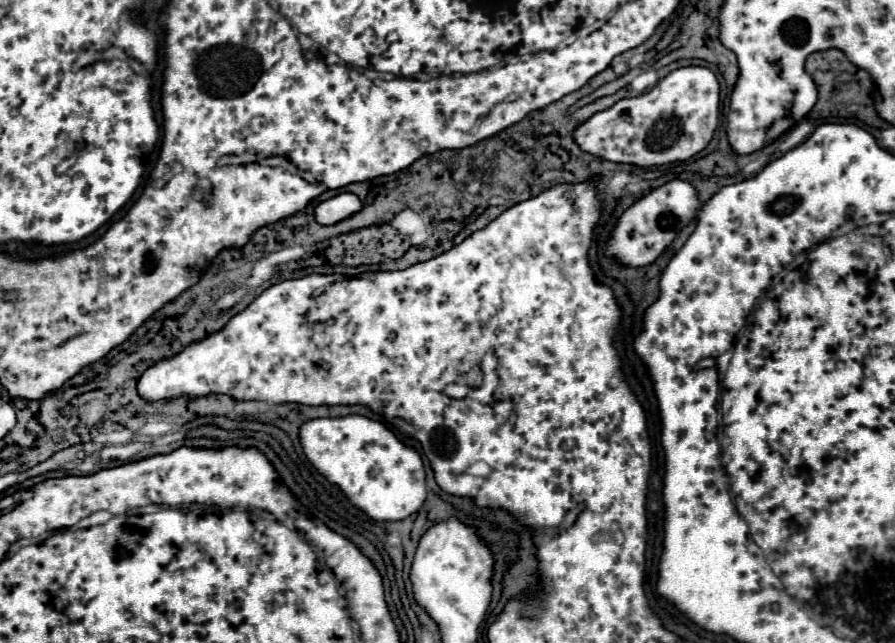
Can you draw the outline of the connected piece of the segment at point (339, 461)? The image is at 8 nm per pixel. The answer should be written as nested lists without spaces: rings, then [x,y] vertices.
[[[361,415],[311,419],[299,427],[299,443],[311,465],[375,521],[405,519],[425,501],[425,469],[419,453],[405,447],[385,425],[367,425],[367,417]]]

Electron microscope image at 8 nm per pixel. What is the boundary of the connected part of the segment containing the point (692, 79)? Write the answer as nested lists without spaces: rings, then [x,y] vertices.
[[[681,67],[671,71],[643,95],[621,99],[611,109],[595,113],[581,123],[573,139],[585,153],[615,163],[639,167],[685,161],[703,151],[719,121],[719,81],[707,67]]]

